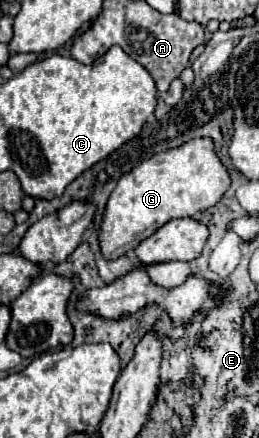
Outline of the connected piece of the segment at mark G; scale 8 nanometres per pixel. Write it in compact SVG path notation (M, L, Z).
M196 138L180 148L154 154L124 174L110 194L98 232L104 260L124 256L174 218L192 218L198 212L216 206L228 186L230 176L216 156L214 142L210 138Z

